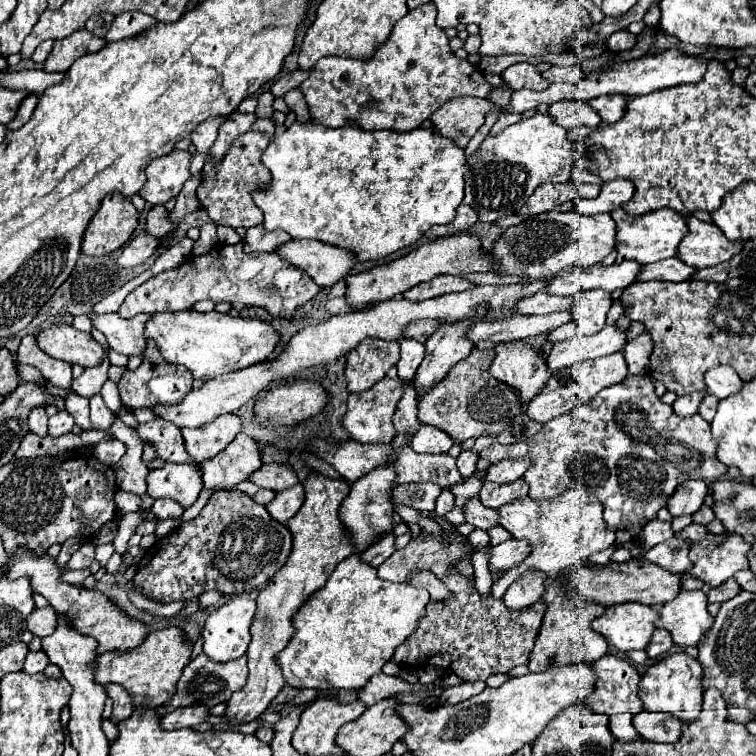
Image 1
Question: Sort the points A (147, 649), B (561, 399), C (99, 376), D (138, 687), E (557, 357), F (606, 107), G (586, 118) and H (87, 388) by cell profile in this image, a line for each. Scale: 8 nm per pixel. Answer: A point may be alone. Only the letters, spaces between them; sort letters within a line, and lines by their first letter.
A D
B
C H
E
F
G

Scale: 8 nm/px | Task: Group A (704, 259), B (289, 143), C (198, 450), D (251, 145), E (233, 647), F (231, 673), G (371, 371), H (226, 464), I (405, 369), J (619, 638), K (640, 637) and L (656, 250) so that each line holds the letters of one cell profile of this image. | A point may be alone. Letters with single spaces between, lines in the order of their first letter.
A
B
C
D
E
F
G
H
I
J K
L

